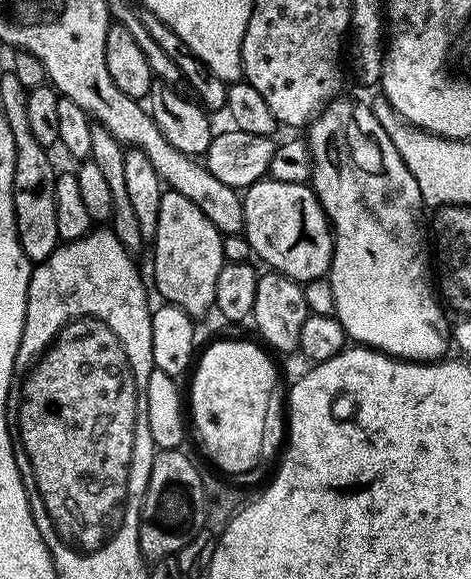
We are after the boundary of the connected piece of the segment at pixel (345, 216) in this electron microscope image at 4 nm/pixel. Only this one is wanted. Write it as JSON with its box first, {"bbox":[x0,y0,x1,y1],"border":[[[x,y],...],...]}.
{"bbox":[305,97,452,363],"border":[[[346,97],[331,100],[326,109],[311,120],[306,128],[305,138],[307,148],[311,151],[312,162],[309,183],[315,196],[319,198],[319,203],[323,207],[323,212],[327,214],[327,221],[333,230],[329,278],[333,285],[334,316],[342,325],[343,332],[346,333],[352,344],[371,347],[375,351],[392,355],[395,359],[406,359],[409,363],[434,363],[442,360],[448,354],[447,343],[449,347],[452,342],[451,328],[449,319],[443,316],[444,308],[441,306],[441,299],[437,294],[436,284],[433,282],[433,255],[429,250],[428,236],[425,234],[425,215],[423,219],[425,204],[421,197],[421,189],[417,189],[417,181],[413,181],[413,173],[409,173],[405,161],[401,161],[401,153],[397,153],[397,145],[393,145],[389,133],[385,133],[381,121],[377,121],[377,117],[371,112],[371,108],[366,102],[358,103],[357,100],[346,99]]]}

